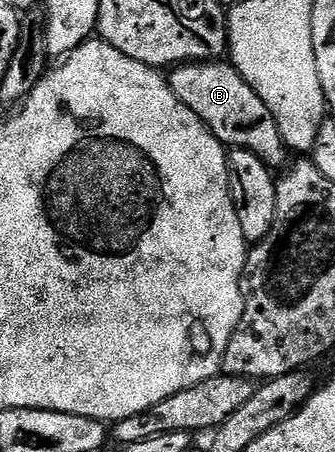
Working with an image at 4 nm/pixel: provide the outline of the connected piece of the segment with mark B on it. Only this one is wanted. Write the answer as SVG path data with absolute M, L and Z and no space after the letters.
M189 62L173 67L171 72L172 93L204 123L205 129L221 144L250 150L273 170L283 169L289 163L290 149L284 143L283 131L274 114L270 114L266 102L258 98L255 90L231 63Z

